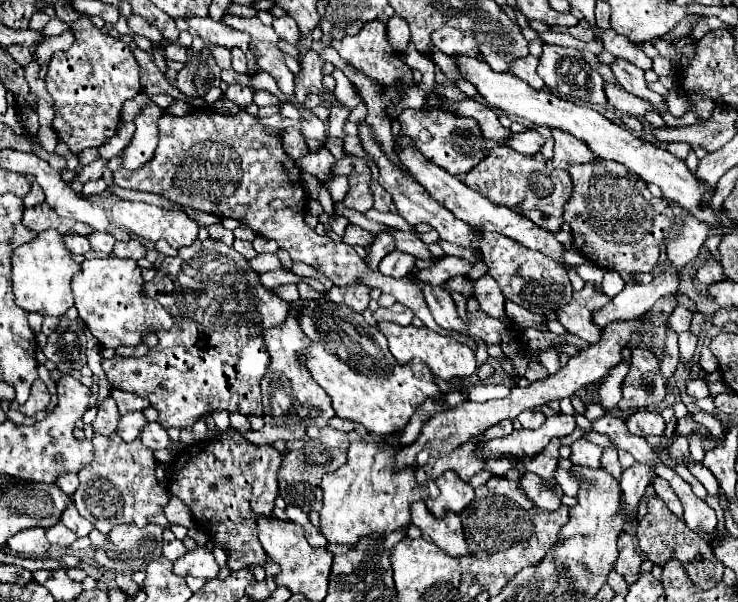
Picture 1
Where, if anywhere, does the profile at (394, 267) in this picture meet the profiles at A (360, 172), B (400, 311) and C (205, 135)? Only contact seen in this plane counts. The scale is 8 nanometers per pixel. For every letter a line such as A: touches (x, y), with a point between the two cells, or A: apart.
A: apart
B: apart
C: touches (392, 276)

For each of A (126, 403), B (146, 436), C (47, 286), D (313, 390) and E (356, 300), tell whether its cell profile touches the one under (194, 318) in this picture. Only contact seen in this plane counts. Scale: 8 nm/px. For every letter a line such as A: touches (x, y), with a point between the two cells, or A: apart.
A: touches (132, 393)
B: touches (161, 425)
C: apart
D: touches (269, 357)
E: apart

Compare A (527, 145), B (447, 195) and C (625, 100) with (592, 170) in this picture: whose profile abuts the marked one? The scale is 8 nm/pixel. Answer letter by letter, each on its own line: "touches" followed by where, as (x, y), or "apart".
A: apart
B: touches (596, 265)
C: apart

